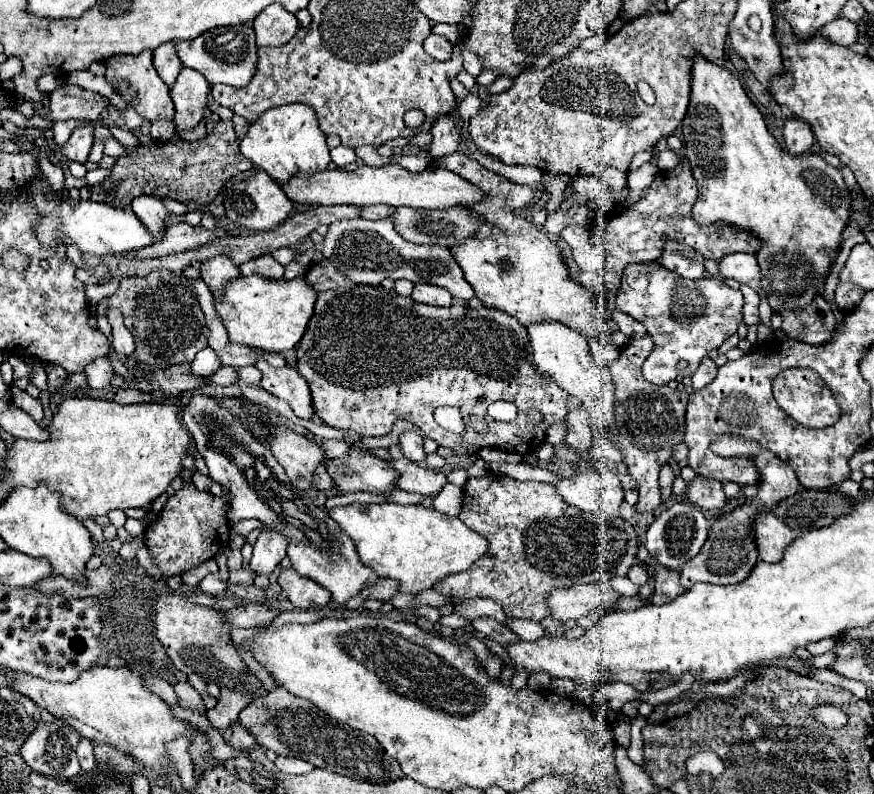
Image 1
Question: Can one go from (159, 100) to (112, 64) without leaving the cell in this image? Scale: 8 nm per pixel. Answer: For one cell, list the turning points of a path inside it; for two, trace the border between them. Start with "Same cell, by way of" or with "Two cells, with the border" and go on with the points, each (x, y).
Same cell, by way of (128, 70)

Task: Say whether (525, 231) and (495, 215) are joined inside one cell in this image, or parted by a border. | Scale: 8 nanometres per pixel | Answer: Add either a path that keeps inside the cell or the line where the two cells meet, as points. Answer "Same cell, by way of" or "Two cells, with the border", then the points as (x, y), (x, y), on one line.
Same cell, by way of (526, 227), (513, 227)

